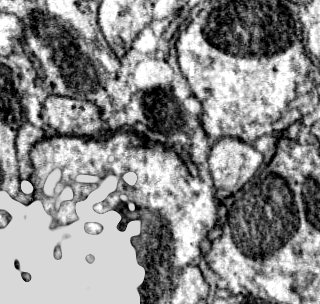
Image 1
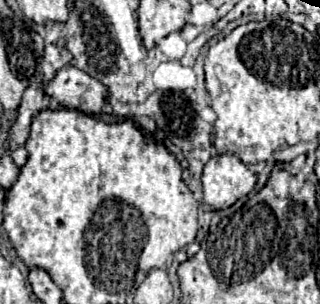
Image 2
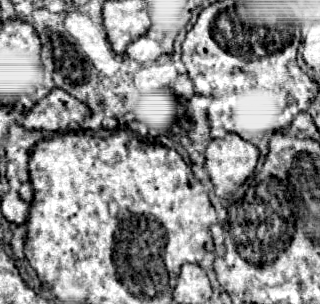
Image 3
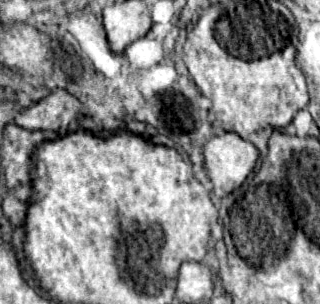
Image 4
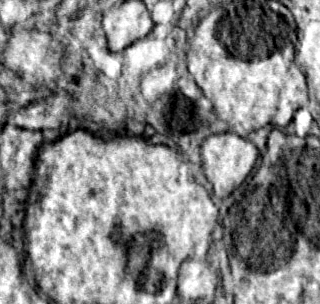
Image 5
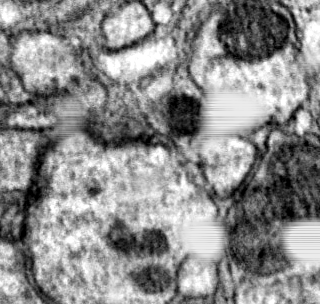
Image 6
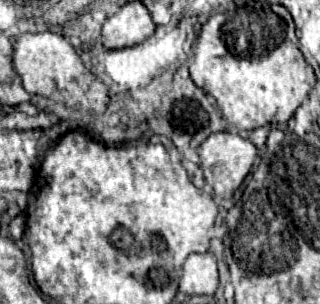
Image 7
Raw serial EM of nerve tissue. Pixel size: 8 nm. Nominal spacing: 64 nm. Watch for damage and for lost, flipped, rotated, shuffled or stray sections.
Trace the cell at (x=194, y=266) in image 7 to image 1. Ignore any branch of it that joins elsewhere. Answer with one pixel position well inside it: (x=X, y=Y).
(x=192, y=292)

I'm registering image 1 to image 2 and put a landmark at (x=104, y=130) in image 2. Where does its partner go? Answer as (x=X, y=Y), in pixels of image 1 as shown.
(x=100, y=146)

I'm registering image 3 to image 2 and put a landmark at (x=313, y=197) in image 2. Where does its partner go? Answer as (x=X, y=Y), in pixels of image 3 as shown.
(x=319, y=155)

